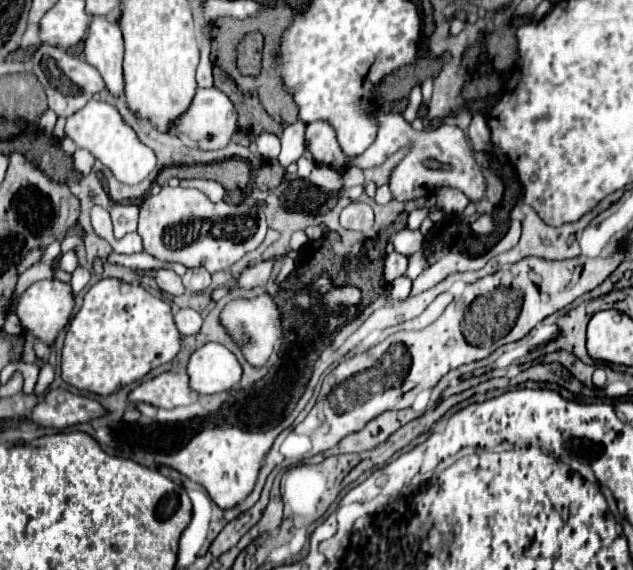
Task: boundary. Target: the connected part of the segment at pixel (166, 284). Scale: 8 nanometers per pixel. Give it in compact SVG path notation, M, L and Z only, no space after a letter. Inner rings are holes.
M170 269L144 271L144 273L152 275L152 277L156 279L158 287L160 287L164 293L168 293L168 295L184 295L184 293L186 293L186 289L184 289L184 285L182 285L182 279L180 279L174 271L170 271Z

